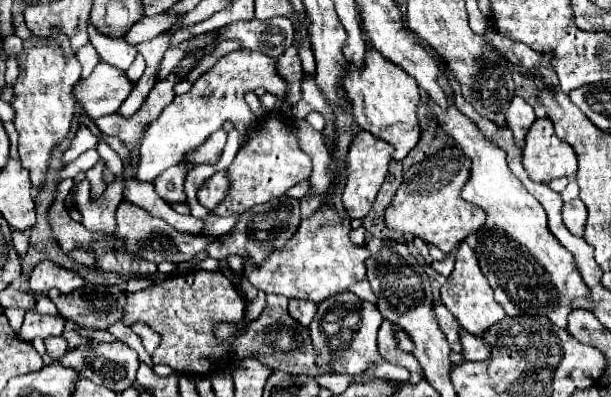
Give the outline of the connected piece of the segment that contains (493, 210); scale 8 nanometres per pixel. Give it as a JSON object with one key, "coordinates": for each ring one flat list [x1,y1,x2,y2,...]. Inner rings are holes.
{"coordinates":[[441,65,441,73,437,75,437,83,445,89,445,95,449,99,447,109,441,109,433,99,429,99,429,107,431,113,437,117,441,129,455,141,455,147,459,147,465,157,469,157,471,161,471,171,469,171,469,181,465,183,465,187,461,189,461,197,477,207,481,207,487,213,487,221,485,225,475,233,475,247,473,251,477,253,477,263,483,271,483,275,487,277,489,285,495,291,495,299,503,305,505,313,515,317,515,315,545,315,549,317,557,327,565,329,567,327,567,315,571,313,571,301,575,297,583,297,589,295,587,285,583,283,581,275,577,269,573,269,573,257,569,251,565,251,565,247,553,237,553,233,547,227,547,217,545,217,545,209,539,205,537,199,531,197,531,193,525,193,525,187,521,185,521,181,517,181,517,177,513,177,507,161,505,161,505,151,501,147,497,147,493,141,489,141,479,127,467,117,463,115,455,103,453,103,453,91,449,89,449,81,445,79,445,67]]}

